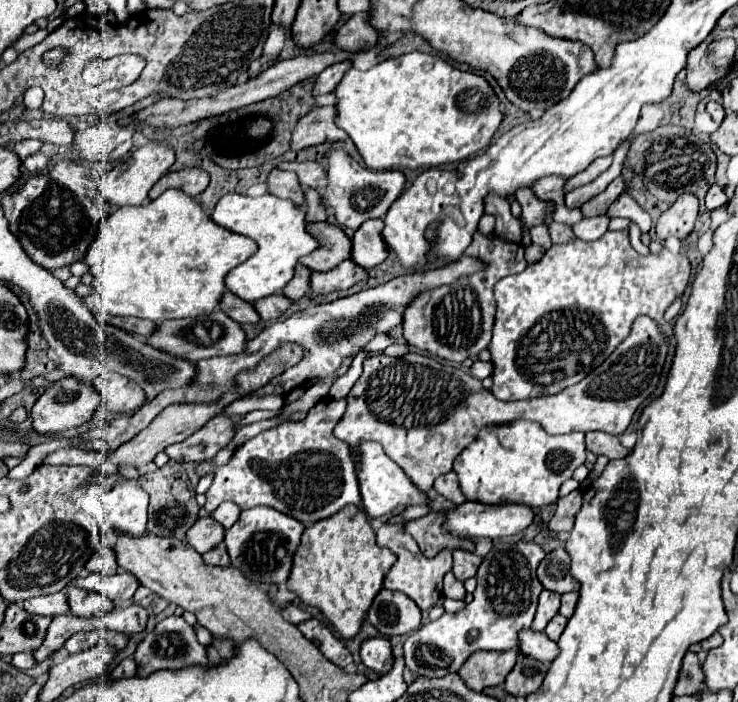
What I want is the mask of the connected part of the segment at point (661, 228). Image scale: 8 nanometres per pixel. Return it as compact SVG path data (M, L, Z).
M680 194L680 198L662 212L656 224L656 236L666 240L668 236L686 238L694 230L698 218L698 198L694 194Z

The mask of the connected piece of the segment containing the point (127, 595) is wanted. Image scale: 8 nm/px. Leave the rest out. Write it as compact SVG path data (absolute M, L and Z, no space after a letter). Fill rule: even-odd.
M120 572L120 574L112 574L112 576L90 574L86 578L80 578L78 586L84 588L84 590L100 592L110 602L116 602L116 600L130 600L134 596L134 592L138 590L140 582L134 574Z

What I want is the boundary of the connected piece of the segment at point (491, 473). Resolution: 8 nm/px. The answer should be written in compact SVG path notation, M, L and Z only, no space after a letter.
M515 421L498 426L484 426L478 438L466 446L454 462L460 488L468 500L482 504L526 504L540 508L558 500L558 488L564 480L572 478L572 472L584 464L586 448L584 434L570 432L562 436L550 436L539 423Z

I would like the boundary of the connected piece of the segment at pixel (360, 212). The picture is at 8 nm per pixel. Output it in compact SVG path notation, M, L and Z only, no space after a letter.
M338 148L326 150L326 162L328 186L322 194L322 200L328 208L334 210L334 216L340 226L358 230L358 226L362 226L370 218L384 218L386 210L404 190L406 178L400 170L370 170L366 166L360 166L344 150Z

